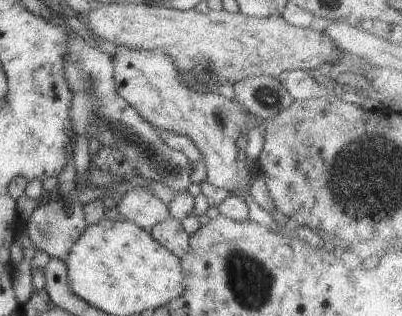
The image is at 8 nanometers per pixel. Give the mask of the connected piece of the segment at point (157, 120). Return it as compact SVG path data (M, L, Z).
M116 46L114 61L114 77L117 93L130 103L139 115L153 127L164 129L175 135L188 137L203 154L207 170L206 180L215 187L225 189L229 194L245 191L249 187L252 171L245 167L244 161L237 161L237 138L246 129L249 111L237 100L228 99L215 90L194 91L183 81L175 61L165 55L161 49L149 51L145 49L129 49L129 47Z

